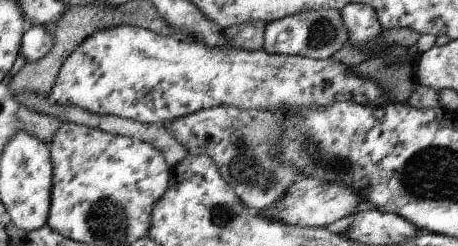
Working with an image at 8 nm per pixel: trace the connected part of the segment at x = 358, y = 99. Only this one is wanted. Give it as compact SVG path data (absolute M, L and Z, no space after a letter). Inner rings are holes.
M122 24L114 26L108 29L96 30L86 39L82 40L82 43L74 49L74 51L66 58L66 61L59 69L55 84L48 94L52 97L52 101L55 104L63 106L78 106L83 110L88 110L93 114L98 115L111 115L127 120L134 120L144 122L147 124L162 124L173 122L174 118L180 118L182 116L203 110L204 108L211 108L216 106L230 106L241 110L268 110L268 109L281 109L282 106L331 106L336 102L354 102L363 106L370 106L372 108L380 108L389 102L387 92L380 86L380 84L374 82L374 80L361 77L358 75L352 65L342 63L335 57L325 60L315 60L314 58L307 58L304 56L285 56L280 54L269 54L264 49L257 52L251 52L250 50L241 50L236 47L226 48L209 48L206 44L184 40L182 37L175 37L174 35L160 35L159 33L141 28L138 26L131 26Z

